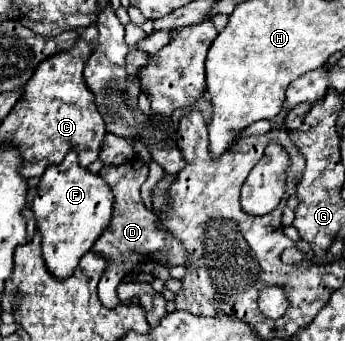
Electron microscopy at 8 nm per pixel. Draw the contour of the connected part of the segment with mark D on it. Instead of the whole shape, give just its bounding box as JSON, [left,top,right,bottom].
[92,160,186,308]

